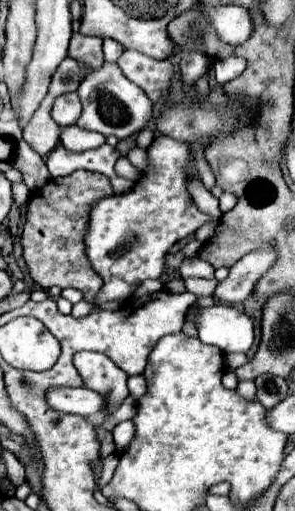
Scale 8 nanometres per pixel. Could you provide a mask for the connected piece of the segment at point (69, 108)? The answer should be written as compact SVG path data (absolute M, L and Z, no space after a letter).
M63 93L61 97L55 99L53 109L51 109L51 117L55 119L55 123L59 123L61 127L73 125L81 115L81 101L77 93Z

